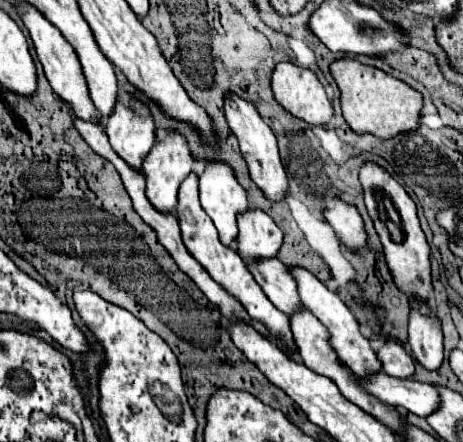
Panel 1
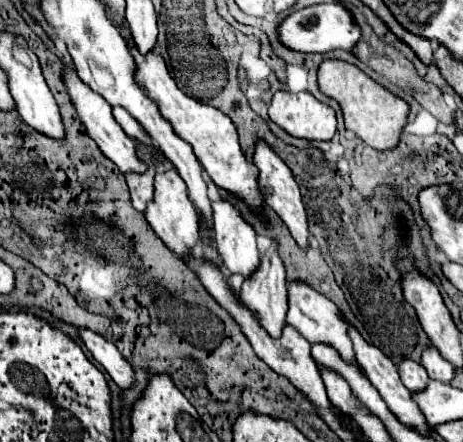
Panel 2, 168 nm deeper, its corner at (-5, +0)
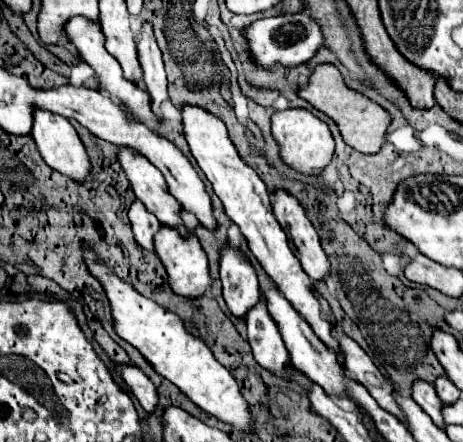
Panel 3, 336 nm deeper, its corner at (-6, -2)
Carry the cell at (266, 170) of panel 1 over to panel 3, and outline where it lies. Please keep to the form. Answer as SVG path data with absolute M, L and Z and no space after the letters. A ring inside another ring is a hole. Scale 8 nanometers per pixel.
M276 189L272 197L274 197L274 203L272 203L274 215L282 225L284 233L288 235L290 247L300 259L302 269L312 279L324 279L326 273L330 271L330 263L326 253L320 247L320 237L316 229L306 217L304 207L286 189Z

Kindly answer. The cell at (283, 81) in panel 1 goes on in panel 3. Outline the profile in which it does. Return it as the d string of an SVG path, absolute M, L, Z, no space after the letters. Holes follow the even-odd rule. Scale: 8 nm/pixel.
M284 109L284 111L276 111L272 115L272 135L280 145L280 155L282 159L292 165L294 169L302 171L302 173L310 173L310 175L318 175L328 161L332 159L334 153L334 137L330 131L330 125L324 123L322 119L318 119L314 113L310 113L308 109Z

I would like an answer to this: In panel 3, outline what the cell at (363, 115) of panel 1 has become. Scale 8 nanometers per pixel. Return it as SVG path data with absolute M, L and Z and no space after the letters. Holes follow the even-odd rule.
M332 63L316 65L314 73L310 75L308 87L304 87L300 91L300 97L304 97L308 103L312 103L318 111L326 113L330 119L334 119L340 127L342 139L350 147L354 147L356 151L360 151L360 153L378 153L380 147L384 145L388 125L392 123L390 113L382 105L378 105L376 101L362 95L360 91L350 89L344 83L344 77L336 69L336 65L332 65Z

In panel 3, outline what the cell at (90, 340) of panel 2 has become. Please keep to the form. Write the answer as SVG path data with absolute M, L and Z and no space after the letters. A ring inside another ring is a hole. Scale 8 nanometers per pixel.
M116 363L114 369L120 373L120 377L130 387L132 395L140 401L140 405L150 413L158 403L158 393L152 381L136 365L130 365L130 363Z

